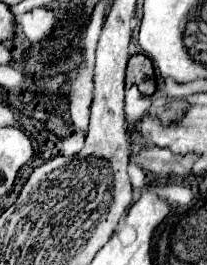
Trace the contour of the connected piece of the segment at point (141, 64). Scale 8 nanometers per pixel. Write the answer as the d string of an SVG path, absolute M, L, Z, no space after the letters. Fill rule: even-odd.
M135 54L127 62L127 76L125 76L125 86L137 86L141 94L151 96L155 92L155 70L153 62L147 60L143 54Z

